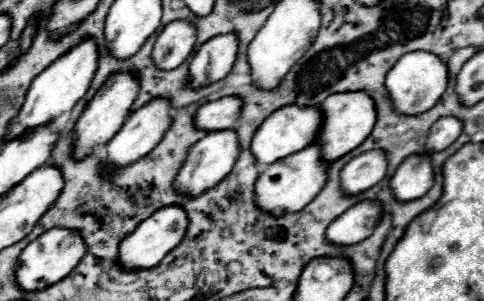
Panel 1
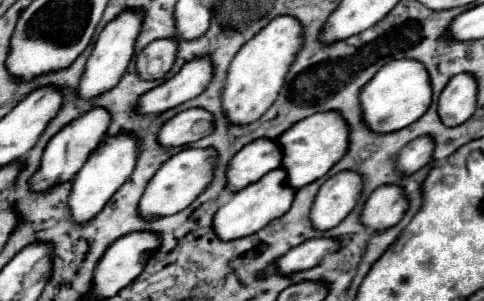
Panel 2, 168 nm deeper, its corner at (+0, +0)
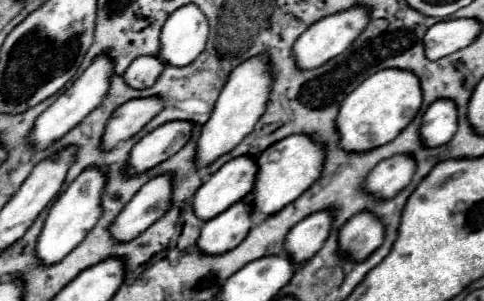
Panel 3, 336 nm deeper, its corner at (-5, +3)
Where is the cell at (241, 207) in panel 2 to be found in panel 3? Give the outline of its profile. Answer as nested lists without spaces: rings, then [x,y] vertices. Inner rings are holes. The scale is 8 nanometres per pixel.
[[[239,200],[237,204],[233,204],[233,208],[221,212],[221,216],[215,216],[213,220],[205,222],[199,236],[199,248],[205,254],[213,256],[229,252],[245,240],[251,226],[253,212],[245,208],[245,200]]]

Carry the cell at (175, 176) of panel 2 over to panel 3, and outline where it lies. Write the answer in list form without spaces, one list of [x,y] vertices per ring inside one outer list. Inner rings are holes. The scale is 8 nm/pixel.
[[[155,176],[141,186],[141,190],[111,224],[109,230],[113,238],[119,242],[129,242],[139,236],[169,210],[169,200],[173,200],[173,176]]]

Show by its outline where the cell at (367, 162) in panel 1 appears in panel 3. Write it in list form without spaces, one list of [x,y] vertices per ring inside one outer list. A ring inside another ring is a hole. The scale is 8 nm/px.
[[[313,212],[313,216],[307,216],[291,228],[291,232],[285,238],[285,246],[295,264],[309,260],[323,246],[323,242],[329,236],[331,222],[333,212]]]

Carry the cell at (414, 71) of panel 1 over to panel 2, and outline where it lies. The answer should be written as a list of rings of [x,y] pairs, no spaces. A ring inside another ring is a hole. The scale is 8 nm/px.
[[[398,59],[386,63],[360,91],[360,109],[362,119],[366,127],[374,133],[392,133],[408,127],[418,117],[424,115],[424,111],[430,107],[432,101],[432,87],[428,83],[428,73],[424,71],[422,63],[416,63],[414,59]]]

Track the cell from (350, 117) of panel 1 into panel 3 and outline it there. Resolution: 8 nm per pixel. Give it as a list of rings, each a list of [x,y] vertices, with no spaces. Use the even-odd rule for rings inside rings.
[[[287,136],[285,140],[279,140],[277,144],[261,152],[257,162],[259,162],[259,174],[255,188],[251,192],[253,208],[263,214],[275,214],[283,206],[299,198],[313,184],[313,180],[321,176],[321,164],[325,164],[325,152],[321,152],[321,148],[317,148],[317,144],[309,140],[309,136]]]

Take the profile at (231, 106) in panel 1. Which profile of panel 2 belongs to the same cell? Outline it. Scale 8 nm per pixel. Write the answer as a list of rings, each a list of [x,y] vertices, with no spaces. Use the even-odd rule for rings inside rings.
[[[188,109],[168,119],[156,133],[156,141],[164,149],[184,147],[210,135],[212,131],[214,131],[214,119],[212,115],[208,115],[208,111]]]

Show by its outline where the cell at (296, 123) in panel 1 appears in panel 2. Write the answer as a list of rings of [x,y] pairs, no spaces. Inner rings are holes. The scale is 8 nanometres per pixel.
[[[258,139],[256,143],[248,143],[228,163],[226,191],[240,191],[278,167],[280,155],[276,155],[276,141]]]

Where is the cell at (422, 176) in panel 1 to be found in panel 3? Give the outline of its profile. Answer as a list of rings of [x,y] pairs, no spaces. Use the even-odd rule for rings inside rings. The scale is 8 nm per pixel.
[[[359,212],[345,226],[339,228],[339,252],[355,262],[365,260],[381,246],[385,238],[385,224],[373,212]]]

